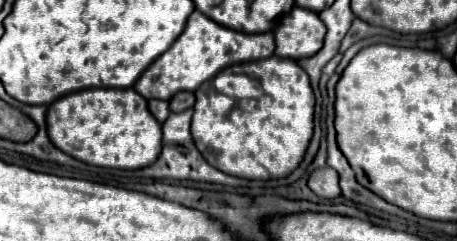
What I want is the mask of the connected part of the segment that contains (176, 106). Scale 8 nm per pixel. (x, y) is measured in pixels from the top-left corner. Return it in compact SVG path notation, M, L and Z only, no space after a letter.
M178 92L170 100L170 110L172 112L184 112L184 110L188 110L192 106L194 106L194 94L192 92Z

